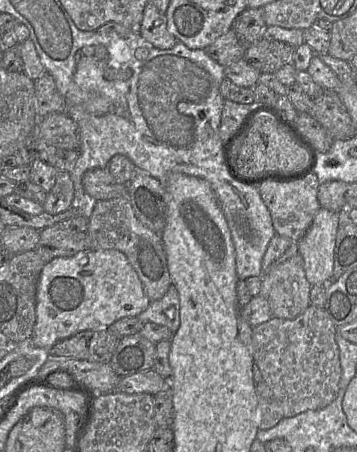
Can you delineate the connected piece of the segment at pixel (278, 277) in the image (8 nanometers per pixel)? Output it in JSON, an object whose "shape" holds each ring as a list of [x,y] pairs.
{"shape":[[[299,253],[261,276],[263,282],[259,295],[268,301],[273,317],[295,319],[311,305],[312,285],[306,278]]]}

